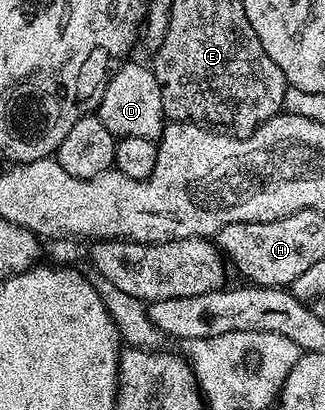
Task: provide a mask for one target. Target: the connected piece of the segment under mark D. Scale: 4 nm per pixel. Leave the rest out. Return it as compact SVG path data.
M132 63L121 64L119 70L110 78L106 94L102 94L102 102L98 109L100 121L114 137L133 136L159 141L161 134L164 133L166 117L158 78L147 63Z

